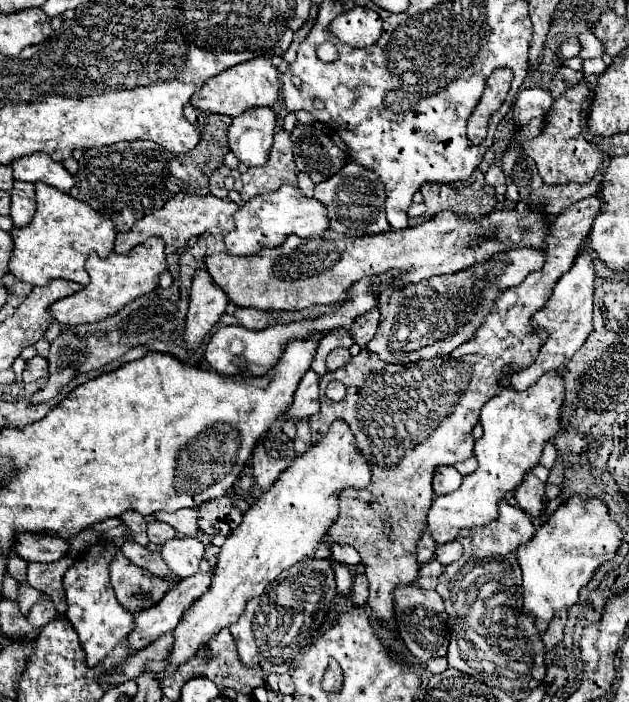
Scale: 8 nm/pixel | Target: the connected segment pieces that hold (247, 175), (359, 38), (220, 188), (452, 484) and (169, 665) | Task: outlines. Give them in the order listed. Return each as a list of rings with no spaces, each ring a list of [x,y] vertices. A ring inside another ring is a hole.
[[[278,131],[274,135],[268,163],[264,167],[246,169],[240,179],[244,181],[244,187],[240,191],[240,197],[244,201],[266,191],[276,191],[280,185],[296,185],[296,163],[290,133]]]
[[[334,19],[330,23],[330,33],[334,33],[342,43],[352,47],[370,47],[378,41],[382,31],[382,19]],[[346,23],[352,31],[346,31]]]
[[[226,165],[218,167],[218,169],[210,175],[210,193],[218,195],[218,197],[226,197],[228,191],[226,191],[226,187],[224,187],[224,179],[226,179],[228,175],[230,175],[230,169],[228,169]]]
[[[438,467],[434,473],[434,493],[450,493],[456,491],[462,483],[462,475],[454,467]]]
[[[334,421],[330,431],[320,439],[320,445],[310,447],[294,459],[274,485],[244,513],[240,527],[226,537],[218,563],[212,567],[210,589],[182,615],[166,657],[166,667],[156,675],[158,683],[170,677],[182,663],[196,657],[196,653],[212,641],[220,629],[236,623],[244,613],[246,603],[260,597],[266,585],[274,581],[280,571],[292,567],[304,557],[310,557],[338,517],[338,491],[344,487],[360,489],[366,487],[368,481],[370,467],[358,453],[350,427],[344,421]]]

